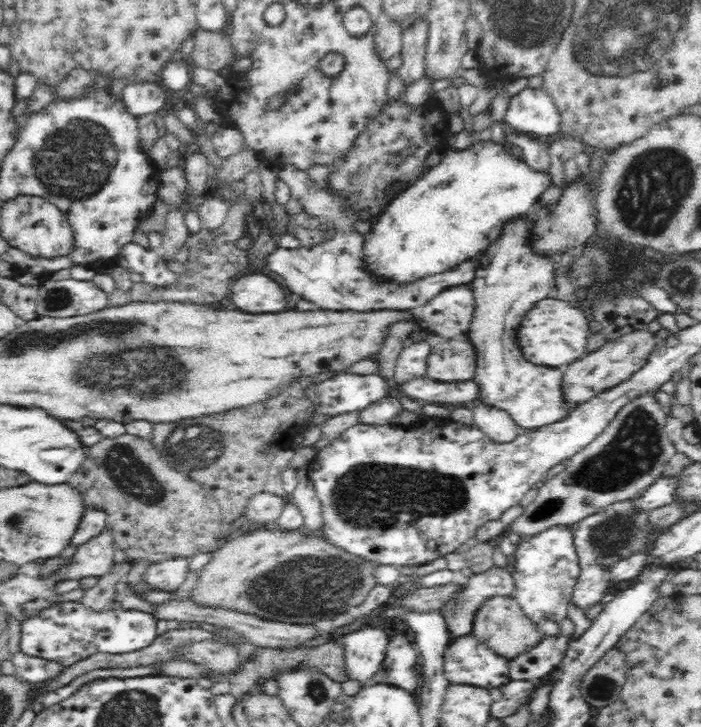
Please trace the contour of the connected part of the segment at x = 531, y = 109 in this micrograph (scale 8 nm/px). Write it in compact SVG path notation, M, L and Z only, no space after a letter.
M528 87L510 96L504 120L514 132L532 138L552 136L560 128L558 110L553 105L552 98L541 88Z

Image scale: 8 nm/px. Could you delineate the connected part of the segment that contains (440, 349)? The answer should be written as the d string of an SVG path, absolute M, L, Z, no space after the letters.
M450 340L432 348L426 364L426 378L442 384L466 382L474 378L476 356L468 342Z

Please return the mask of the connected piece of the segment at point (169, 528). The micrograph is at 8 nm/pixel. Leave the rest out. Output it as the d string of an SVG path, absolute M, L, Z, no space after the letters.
M123 434L116 440L102 440L94 444L76 474L68 478L68 486L78 491L85 510L101 510L106 515L105 530L112 533L113 550L122 550L129 560L148 560L151 563L175 558L190 559L216 544L220 536L220 507L208 490L191 480L178 468L168 466L148 440Z

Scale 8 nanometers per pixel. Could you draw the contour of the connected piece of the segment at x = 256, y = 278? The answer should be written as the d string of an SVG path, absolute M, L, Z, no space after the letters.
M250 274L240 276L232 284L229 290L230 300L238 310L262 314L262 312L280 312L286 310L286 296L282 288L274 279L266 278L262 274Z

